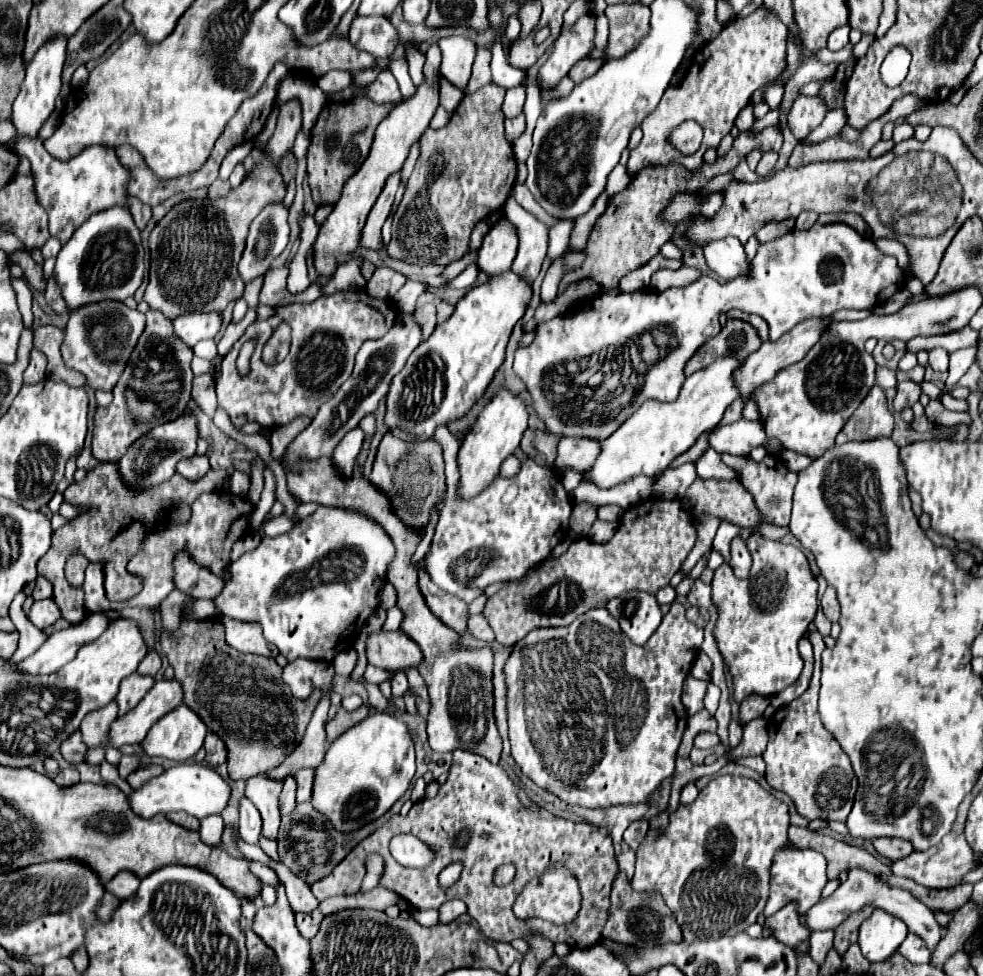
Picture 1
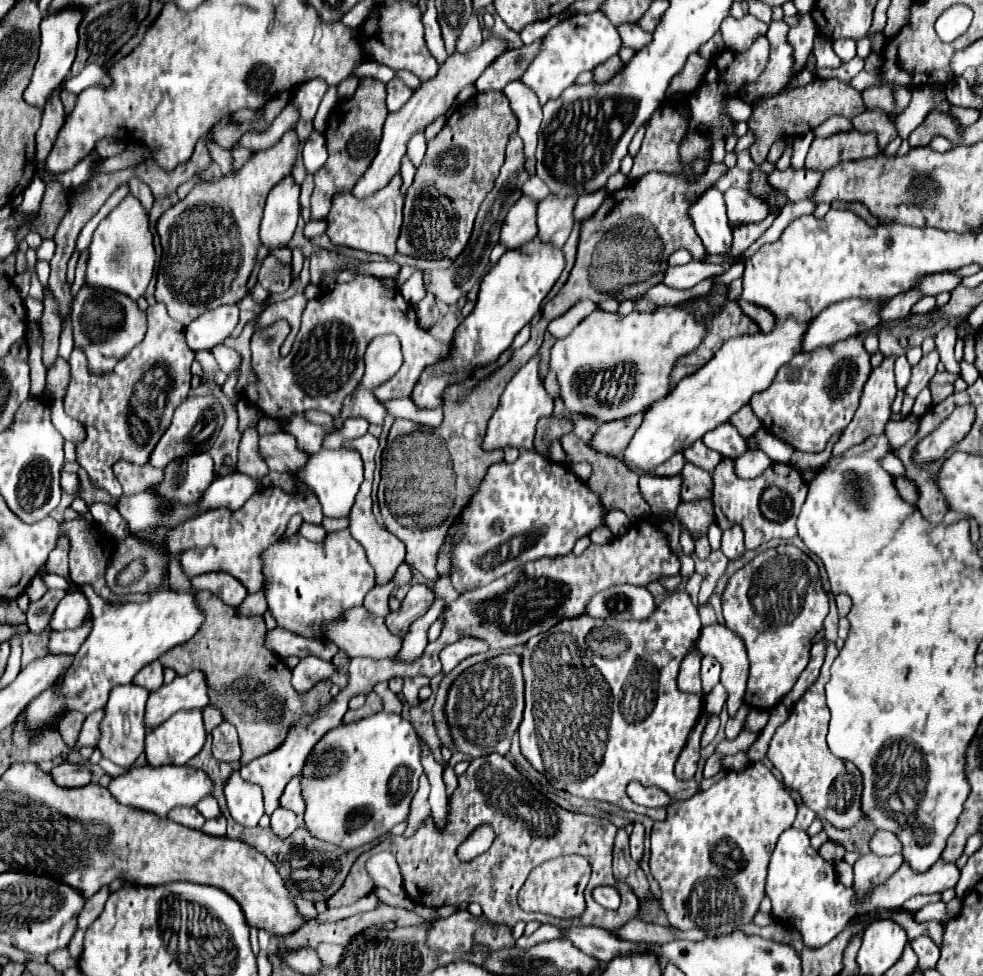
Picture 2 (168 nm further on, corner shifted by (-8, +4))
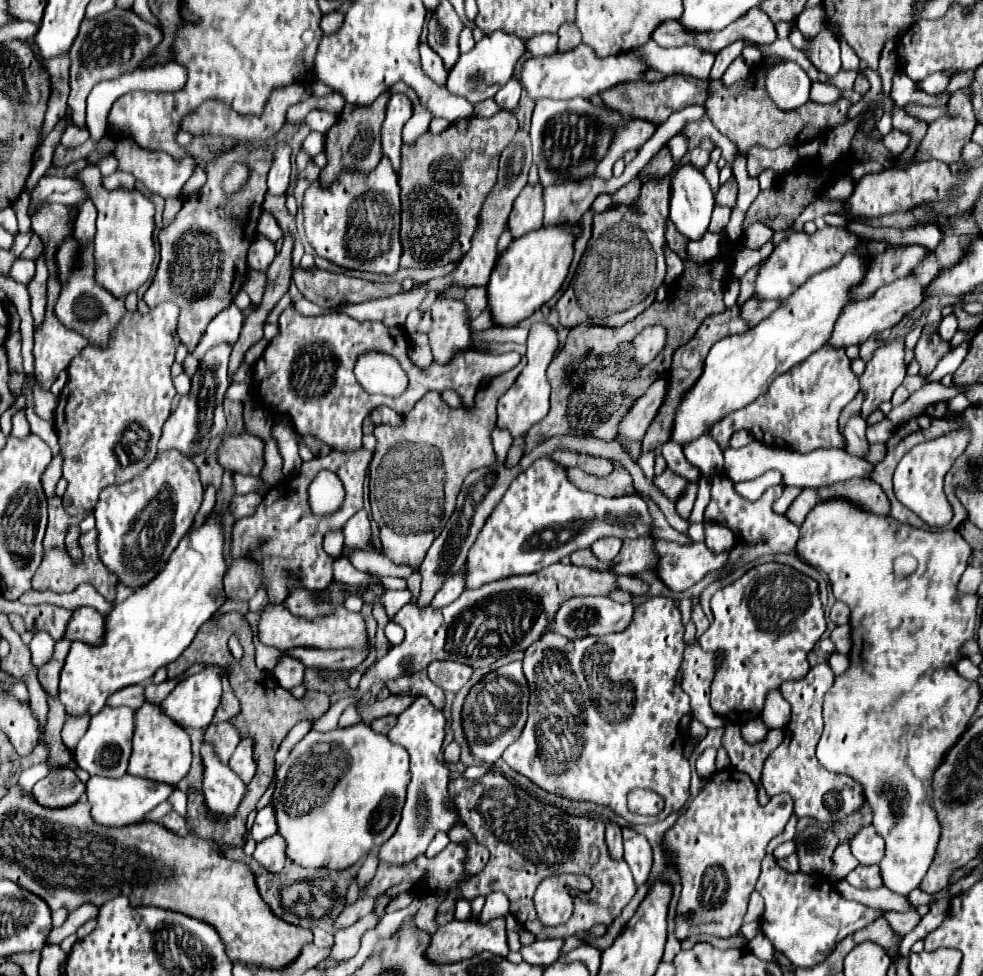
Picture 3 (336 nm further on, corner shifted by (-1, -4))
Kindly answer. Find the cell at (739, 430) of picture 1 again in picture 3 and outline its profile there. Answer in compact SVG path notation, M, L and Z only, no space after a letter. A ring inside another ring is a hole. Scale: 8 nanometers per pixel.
M708 435L684 447L684 455L692 465L696 465L702 471L702 475L718 475L724 469L724 451Z

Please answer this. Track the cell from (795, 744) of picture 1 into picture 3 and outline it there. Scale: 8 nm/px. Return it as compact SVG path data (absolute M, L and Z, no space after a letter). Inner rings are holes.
M818 663L810 669L810 673L800 681L788 681L780 687L782 697L792 705L790 723L784 727L784 741L768 755L762 769L762 785L768 795L776 795L776 791L786 791L794 799L794 813L798 817L812 817L824 823L838 823L864 805L862 787L848 775L830 773L816 759L816 745L822 735L822 697L824 691L832 685L834 673L830 665Z

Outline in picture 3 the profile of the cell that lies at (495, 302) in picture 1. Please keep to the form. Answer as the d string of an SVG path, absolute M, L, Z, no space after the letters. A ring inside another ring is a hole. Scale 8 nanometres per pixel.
M540 227L508 245L508 249L498 257L486 287L488 309L494 325L516 327L554 297L566 279L576 235L578 227Z

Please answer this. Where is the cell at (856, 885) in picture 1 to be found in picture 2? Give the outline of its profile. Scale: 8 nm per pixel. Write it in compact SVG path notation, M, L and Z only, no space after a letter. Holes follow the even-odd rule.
M873 853L861 855L853 869L855 869L855 891L859 891L859 895L863 897L867 891L871 891L873 887L885 883L903 863L901 855L891 855L891 857L877 857Z

